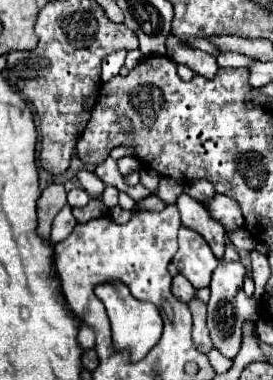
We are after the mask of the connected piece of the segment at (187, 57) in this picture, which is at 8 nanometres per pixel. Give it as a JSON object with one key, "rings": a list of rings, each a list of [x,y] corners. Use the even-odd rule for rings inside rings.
{"rings":[[[174,35],[170,39],[166,39],[166,51],[168,51],[166,55],[172,61],[190,67],[194,73],[198,73],[202,77],[214,77],[218,71],[214,55],[204,53],[200,49],[192,49],[188,45],[182,45]]]}

